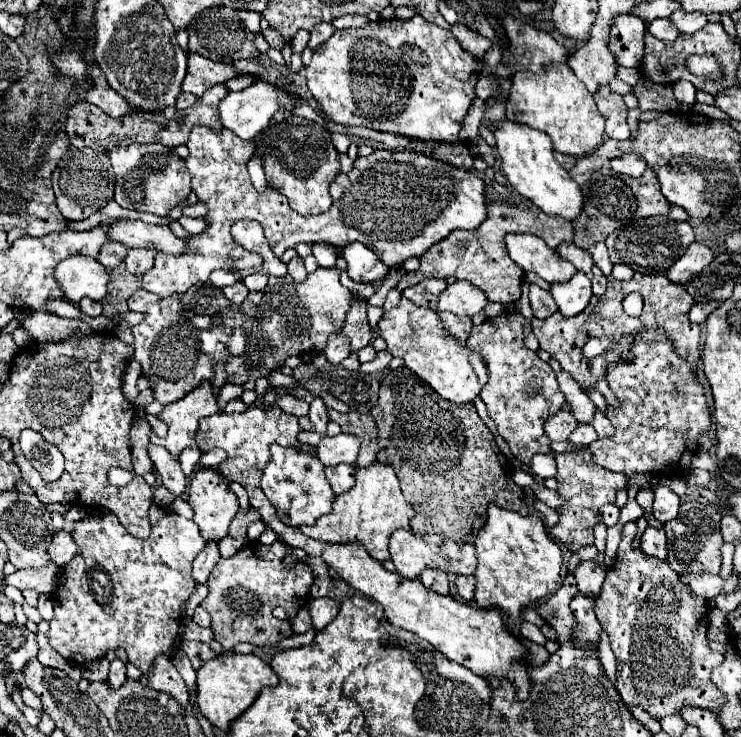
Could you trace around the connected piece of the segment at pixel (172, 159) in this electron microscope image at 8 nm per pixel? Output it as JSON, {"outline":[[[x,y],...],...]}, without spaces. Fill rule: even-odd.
{"outline":[[[130,144],[116,146],[108,152],[108,158],[116,176],[114,200],[122,208],[150,212],[156,216],[166,216],[174,206],[178,206],[190,194],[190,174],[184,160],[172,150],[160,144]],[[136,170],[148,170],[138,174]]]}

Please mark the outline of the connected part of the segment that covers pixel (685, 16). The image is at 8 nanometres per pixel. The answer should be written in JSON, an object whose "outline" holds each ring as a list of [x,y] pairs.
{"outline":[[[676,10],[670,16],[670,22],[678,28],[678,32],[682,34],[694,34],[700,28],[704,28],[708,24],[706,16],[700,12],[684,12],[684,10]]]}

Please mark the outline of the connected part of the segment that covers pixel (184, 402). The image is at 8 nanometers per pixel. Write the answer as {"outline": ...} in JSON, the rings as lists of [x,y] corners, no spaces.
{"outline":[[[204,380],[184,398],[164,406],[160,420],[168,424],[168,436],[158,438],[150,434],[150,442],[162,444],[174,456],[178,456],[184,448],[196,448],[194,436],[198,430],[198,420],[212,416],[216,412],[218,412],[218,406],[216,406],[216,394],[212,390],[212,382]]]}

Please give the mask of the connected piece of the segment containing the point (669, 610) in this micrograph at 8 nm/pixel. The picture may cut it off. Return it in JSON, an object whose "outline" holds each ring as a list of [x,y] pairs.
{"outline":[[[636,522],[624,524],[614,566],[608,570],[602,592],[596,600],[596,616],[610,636],[610,646],[618,664],[616,690],[628,708],[640,706],[656,720],[668,714],[680,714],[680,708],[684,706],[710,710],[720,720],[720,704],[724,704],[724,694],[712,684],[710,672],[724,660],[724,654],[708,646],[708,600],[692,596],[692,592],[684,588],[680,574],[676,574],[664,560],[644,556],[642,548],[634,548],[632,542],[636,540],[636,530]]]}

